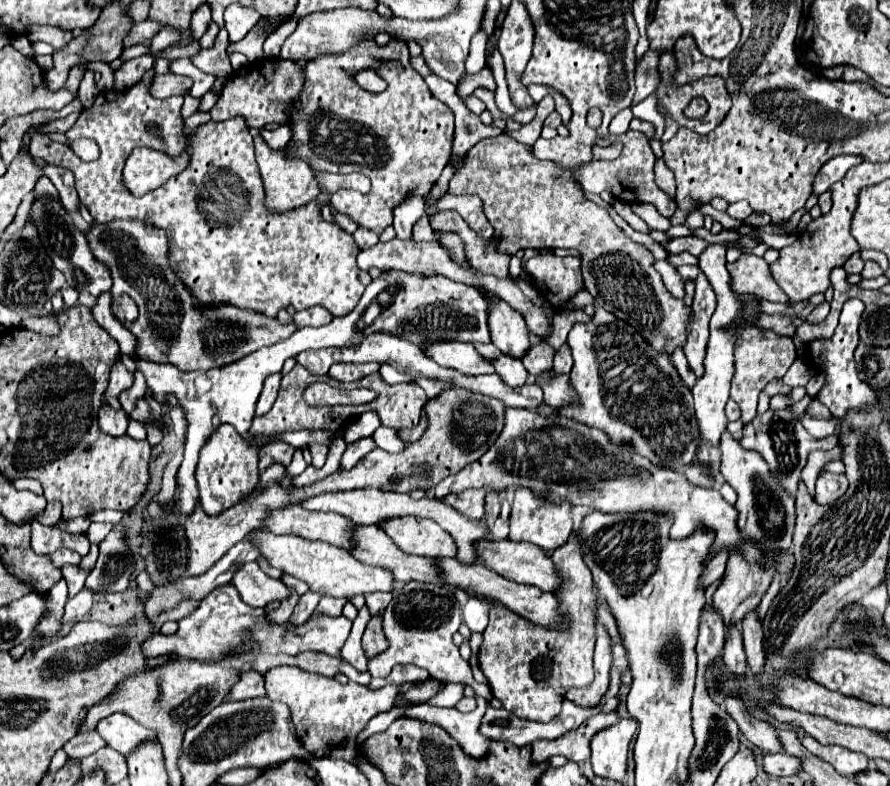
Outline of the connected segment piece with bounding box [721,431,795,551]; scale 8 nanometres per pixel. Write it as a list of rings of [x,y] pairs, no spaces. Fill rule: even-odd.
[[[727,431],[721,435],[721,475],[723,479],[737,491],[737,503],[735,509],[739,511],[737,525],[743,531],[747,539],[757,541],[767,551],[781,551],[787,549],[783,545],[791,545],[793,535],[793,523],[795,523],[795,503],[793,497],[789,497],[779,483],[771,477],[771,471],[767,463],[761,459],[757,451],[747,451],[739,445],[739,441],[729,435]]]

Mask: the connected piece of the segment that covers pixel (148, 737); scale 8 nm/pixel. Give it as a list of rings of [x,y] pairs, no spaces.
[[[113,713],[105,719],[101,719],[95,727],[95,731],[101,735],[101,739],[107,743],[107,747],[119,751],[121,755],[129,755],[139,743],[143,741],[155,741],[155,733],[151,729],[141,727],[137,721],[123,713]]]

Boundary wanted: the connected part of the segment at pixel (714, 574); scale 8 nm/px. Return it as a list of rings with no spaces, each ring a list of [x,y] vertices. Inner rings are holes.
[[[721,553],[721,555],[713,557],[713,559],[711,559],[711,563],[707,563],[707,567],[705,567],[703,575],[701,575],[701,587],[703,587],[703,589],[707,589],[711,583],[715,583],[715,581],[719,581],[719,579],[723,577],[727,557],[729,557],[729,555]]]

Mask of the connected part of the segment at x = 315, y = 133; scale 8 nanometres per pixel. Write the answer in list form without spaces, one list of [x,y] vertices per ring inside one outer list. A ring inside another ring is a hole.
[[[367,39],[353,45],[343,55],[325,55],[307,65],[305,87],[291,107],[291,127],[293,137],[289,145],[293,153],[305,159],[313,169],[331,173],[369,173],[369,195],[352,189],[340,189],[333,194],[330,202],[337,211],[348,215],[359,227],[367,227],[381,235],[383,229],[391,225],[393,209],[397,203],[401,203],[401,199],[405,199],[405,195],[417,195],[423,199],[437,183],[451,155],[453,111],[429,91],[423,77],[409,65],[409,51],[403,41],[391,39],[385,47],[379,47],[373,39]],[[363,69],[375,69],[389,83],[389,87],[383,93],[369,93],[359,89],[359,85],[353,83],[349,75]]]

